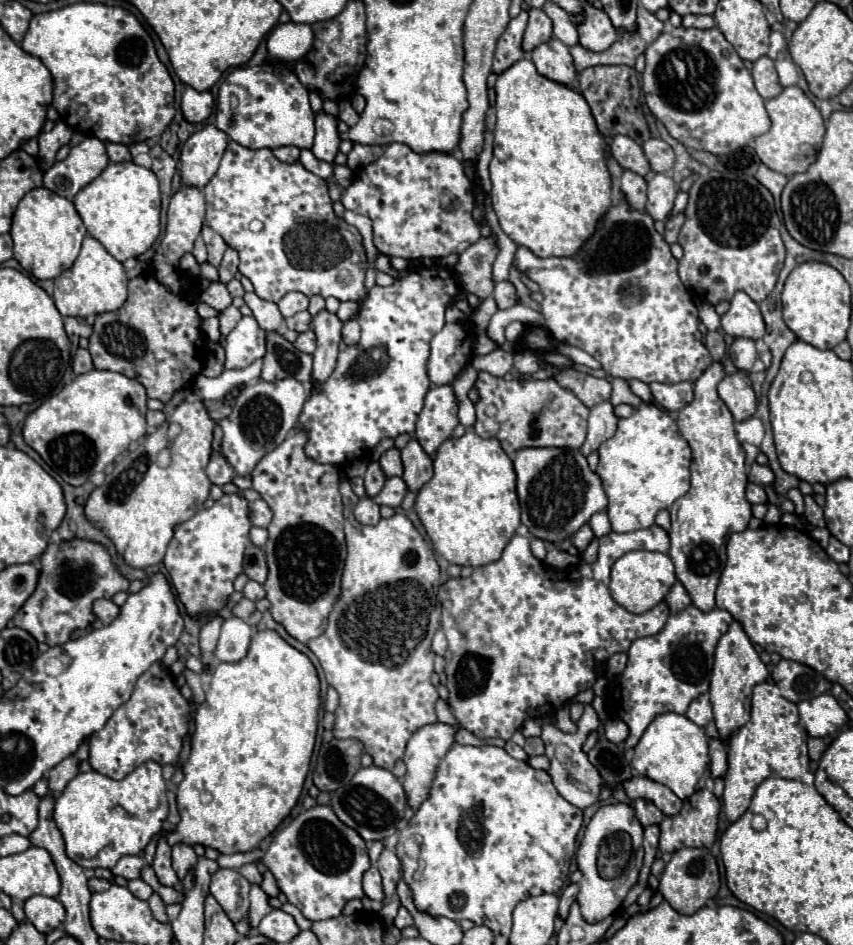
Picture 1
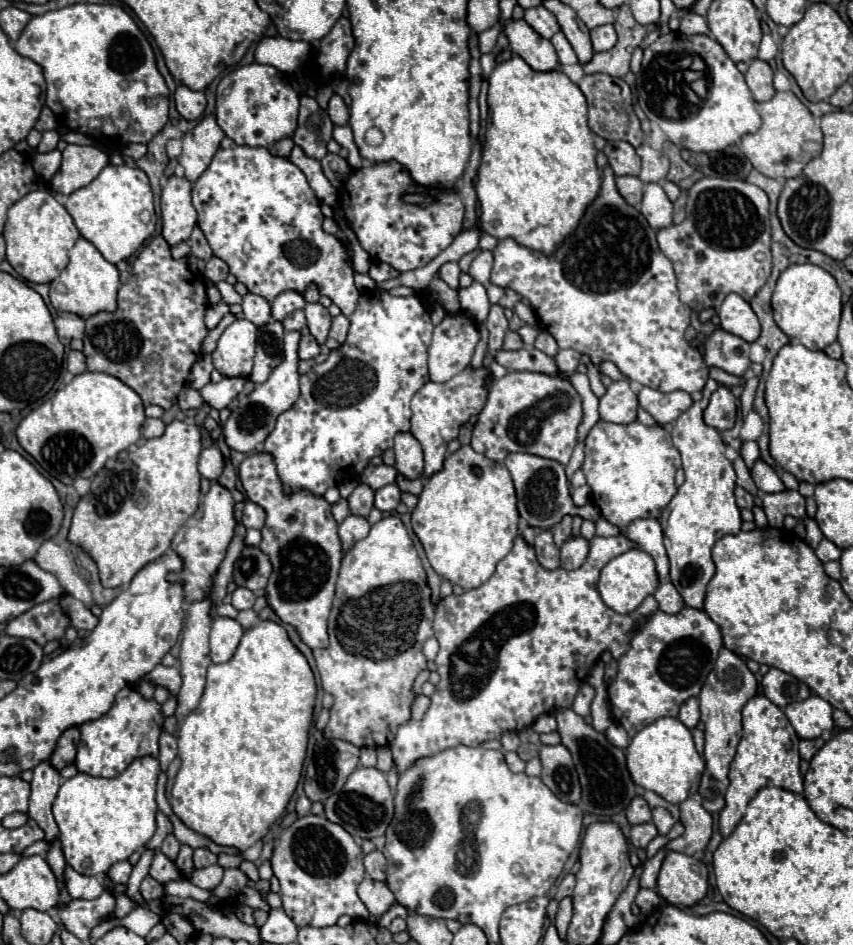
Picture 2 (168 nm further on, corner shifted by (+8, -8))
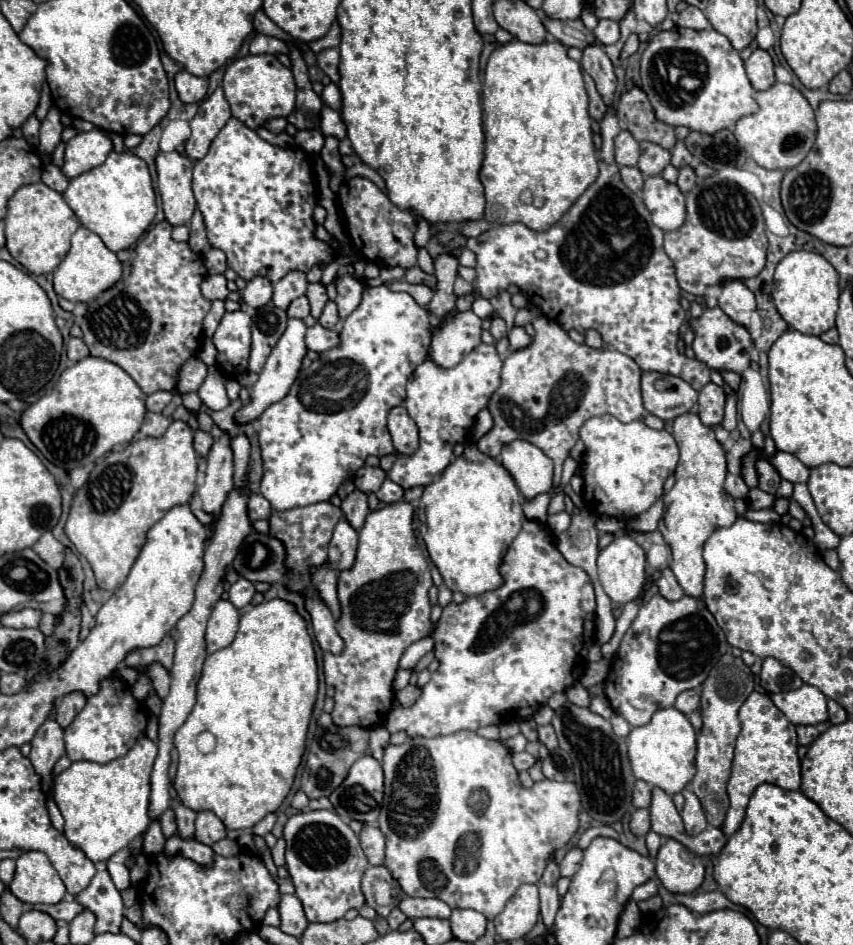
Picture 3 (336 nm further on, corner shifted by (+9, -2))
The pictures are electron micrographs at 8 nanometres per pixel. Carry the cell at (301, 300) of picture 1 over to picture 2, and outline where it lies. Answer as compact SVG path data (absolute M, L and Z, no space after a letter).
M286 290L286 292L278 294L276 300L272 302L272 318L284 320L288 314L292 314L294 310L302 310L304 306L306 306L306 300L302 294L298 294L294 290Z

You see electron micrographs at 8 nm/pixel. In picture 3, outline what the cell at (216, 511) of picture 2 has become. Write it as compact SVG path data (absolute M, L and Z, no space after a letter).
M223 434L211 446L207 456L207 478L205 484L197 490L197 496L203 500L203 510L217 520L221 516L221 506L233 490L233 452L229 448L229 436Z

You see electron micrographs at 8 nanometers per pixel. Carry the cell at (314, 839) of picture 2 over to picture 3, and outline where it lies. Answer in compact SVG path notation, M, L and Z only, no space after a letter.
M303 810L287 820L283 838L287 842L285 868L309 922L335 922L347 910L359 910L365 904L359 884L367 868L367 858L355 832L337 814L331 810Z

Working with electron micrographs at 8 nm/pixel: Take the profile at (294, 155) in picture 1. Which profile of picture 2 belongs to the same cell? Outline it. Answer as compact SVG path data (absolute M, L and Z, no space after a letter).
M286 138L286 140L278 140L278 142L274 142L272 146L270 146L270 152L272 154L276 154L276 156L290 156L290 150L292 150L292 146L294 146L294 142L292 142L292 138Z

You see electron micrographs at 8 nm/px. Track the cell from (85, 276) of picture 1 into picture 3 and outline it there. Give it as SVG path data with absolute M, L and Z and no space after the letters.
M81 226L71 238L71 248L67 256L53 272L53 286L55 286L57 296L71 300L71 302L87 304L99 294L103 294L105 290L109 290L119 278L121 278L119 258L111 250L107 250L107 246L101 242L101 238L95 232Z

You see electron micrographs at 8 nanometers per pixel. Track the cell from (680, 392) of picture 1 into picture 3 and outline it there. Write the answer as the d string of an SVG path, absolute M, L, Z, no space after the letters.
M645 372L641 376L641 392L645 410L661 420L673 420L697 404L697 392L671 374Z

